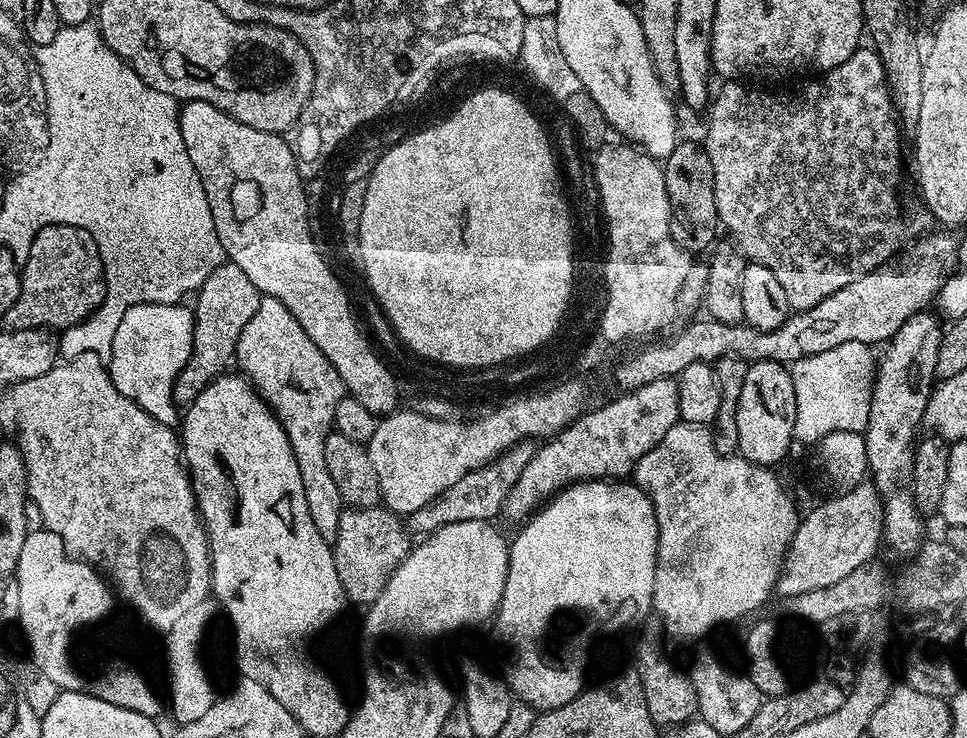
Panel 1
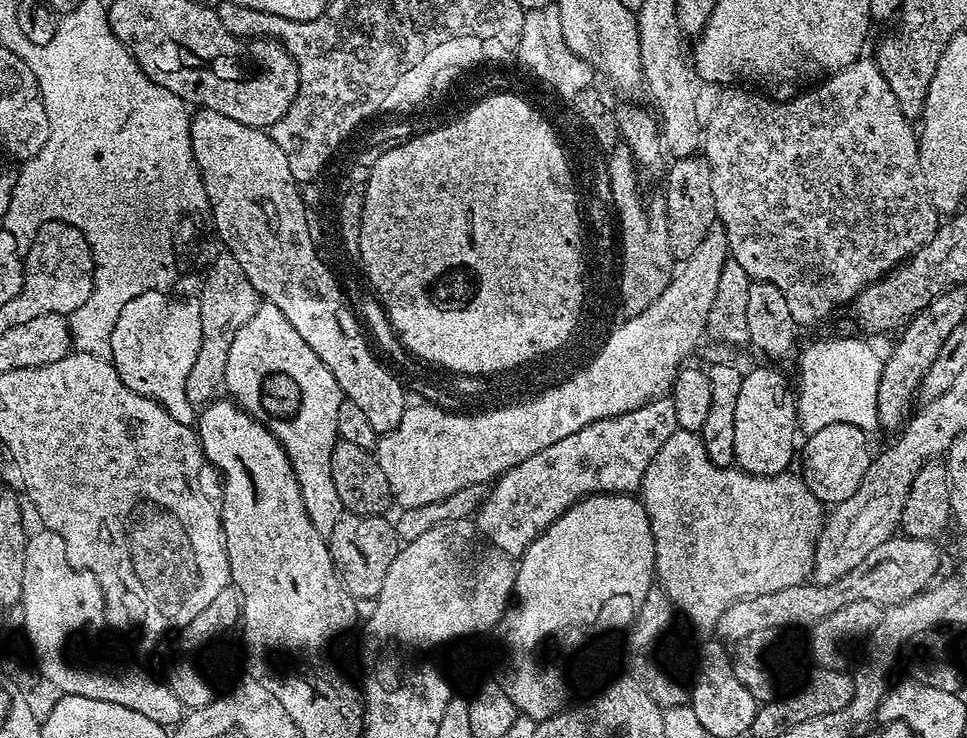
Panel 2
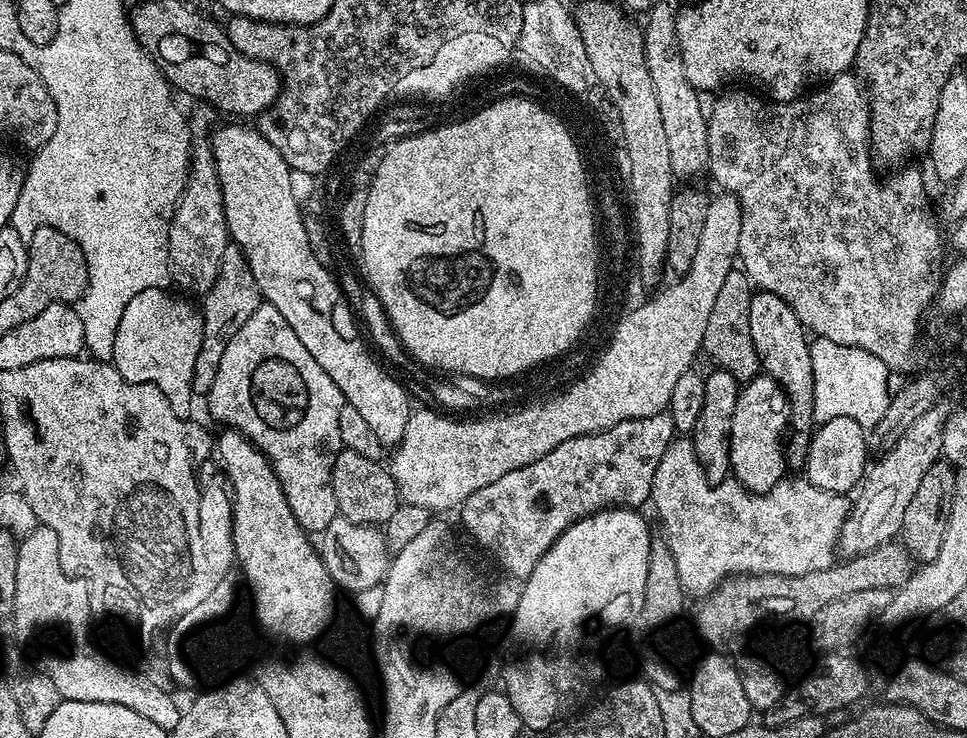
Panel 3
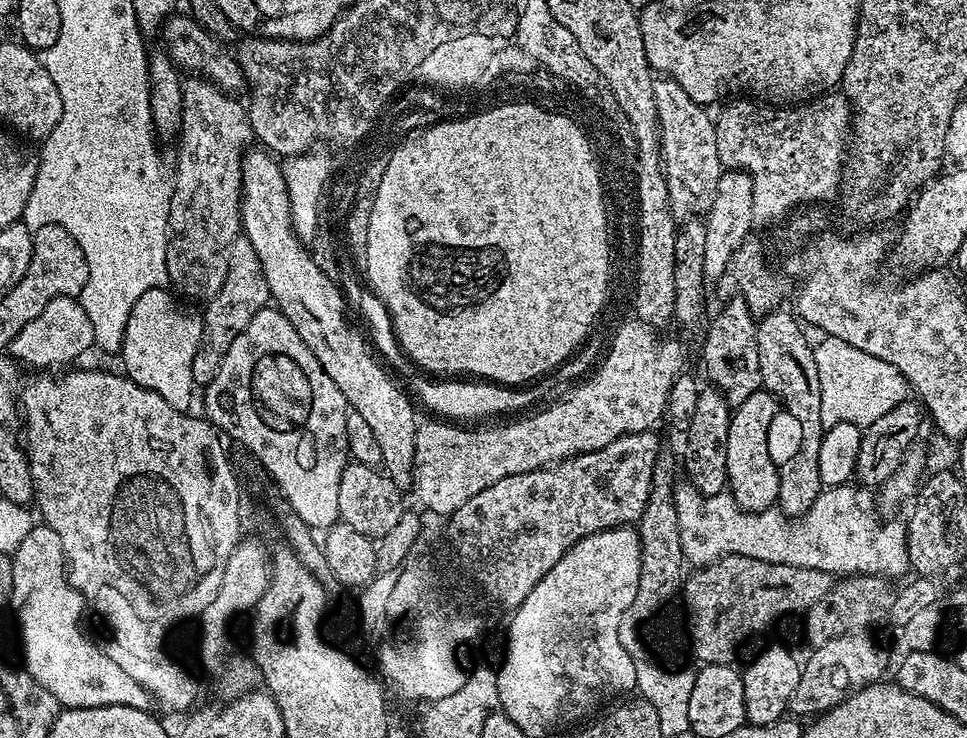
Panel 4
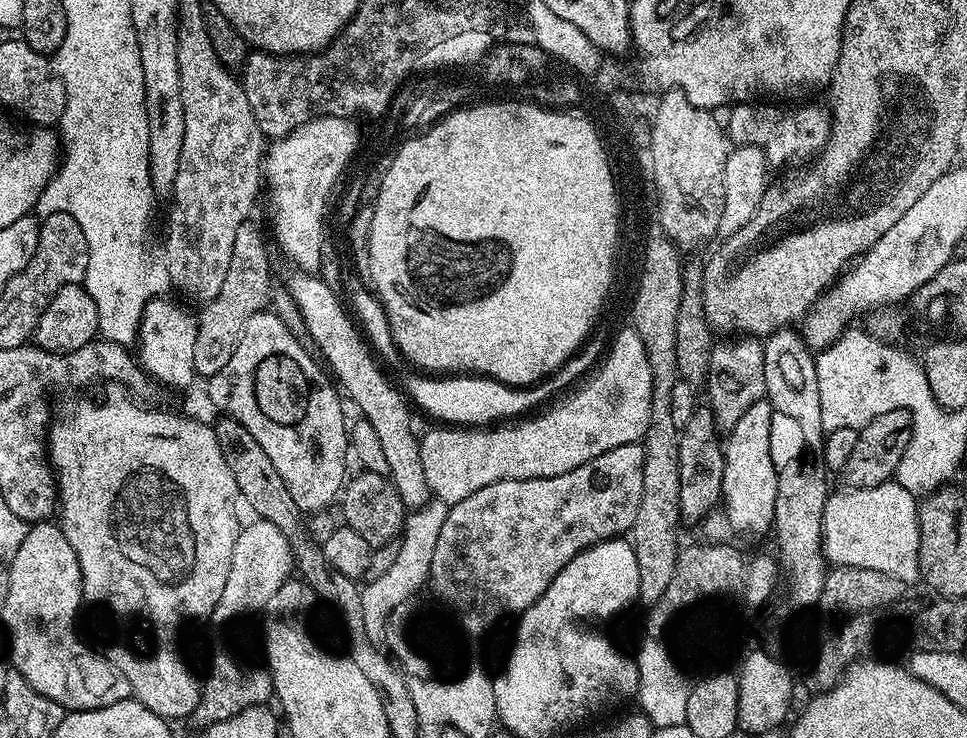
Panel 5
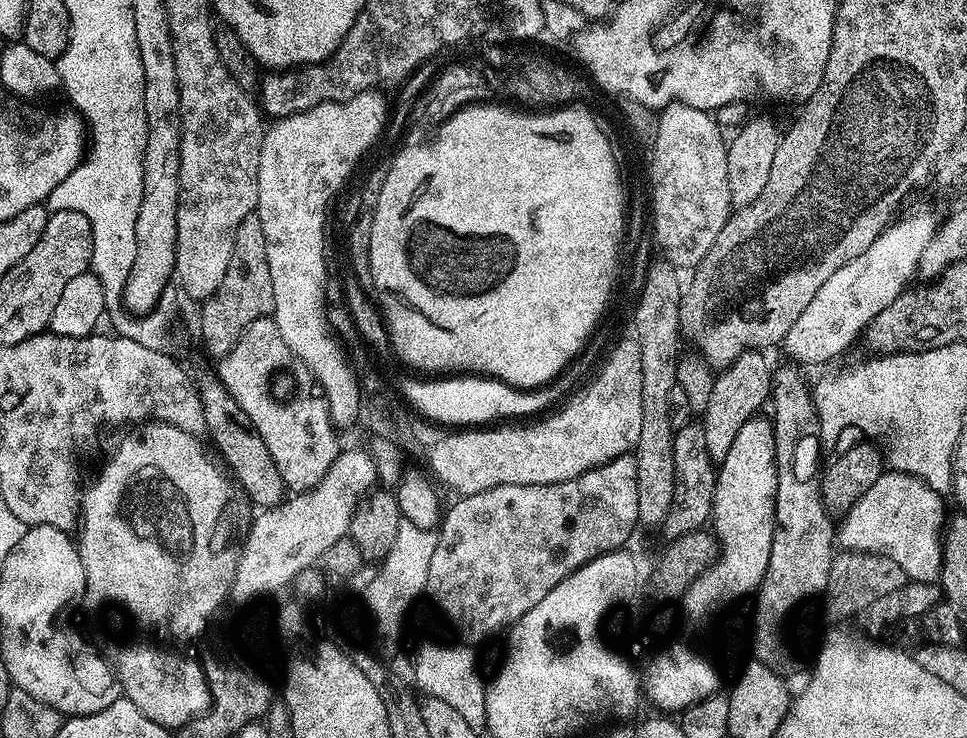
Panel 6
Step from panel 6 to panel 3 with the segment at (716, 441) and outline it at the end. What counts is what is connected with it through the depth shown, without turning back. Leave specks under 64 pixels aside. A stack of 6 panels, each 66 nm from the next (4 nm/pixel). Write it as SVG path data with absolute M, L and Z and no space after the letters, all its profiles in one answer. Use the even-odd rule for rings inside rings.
M743 271L726 274L718 298L714 298L714 310L710 310L710 322L706 322L703 355L713 360L716 368L726 370L741 382L753 380L761 371L760 359L754 350L754 338L750 338L750 302L754 285Z

